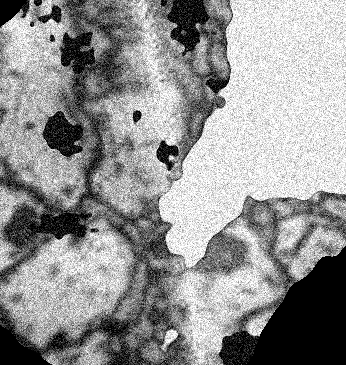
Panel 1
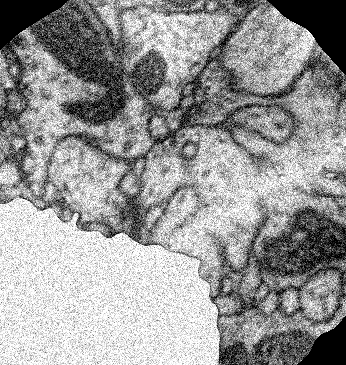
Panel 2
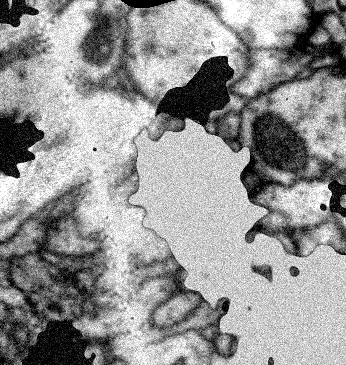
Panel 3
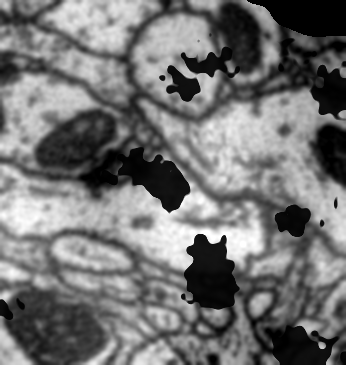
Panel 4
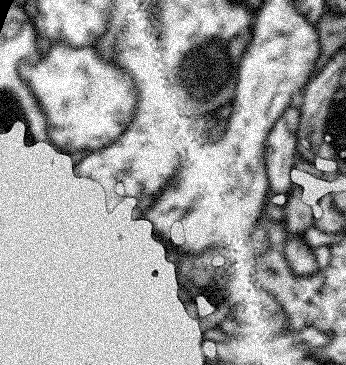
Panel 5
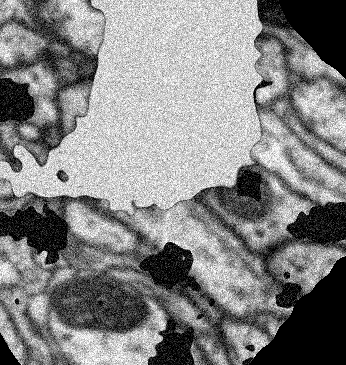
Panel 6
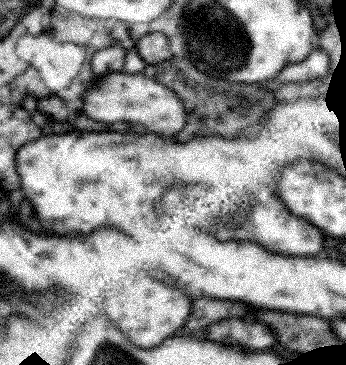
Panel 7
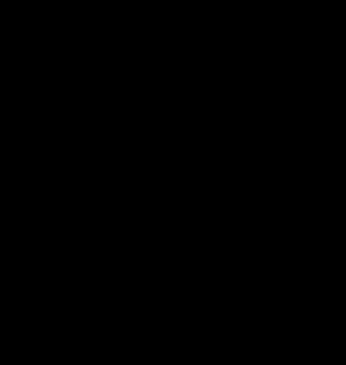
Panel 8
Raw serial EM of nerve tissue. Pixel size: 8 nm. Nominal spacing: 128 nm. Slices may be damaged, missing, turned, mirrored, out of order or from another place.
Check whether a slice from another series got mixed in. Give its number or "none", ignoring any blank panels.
2

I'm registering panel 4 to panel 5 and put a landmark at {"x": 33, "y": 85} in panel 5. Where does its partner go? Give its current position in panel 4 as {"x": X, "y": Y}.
{"x": 194, "y": 16}

